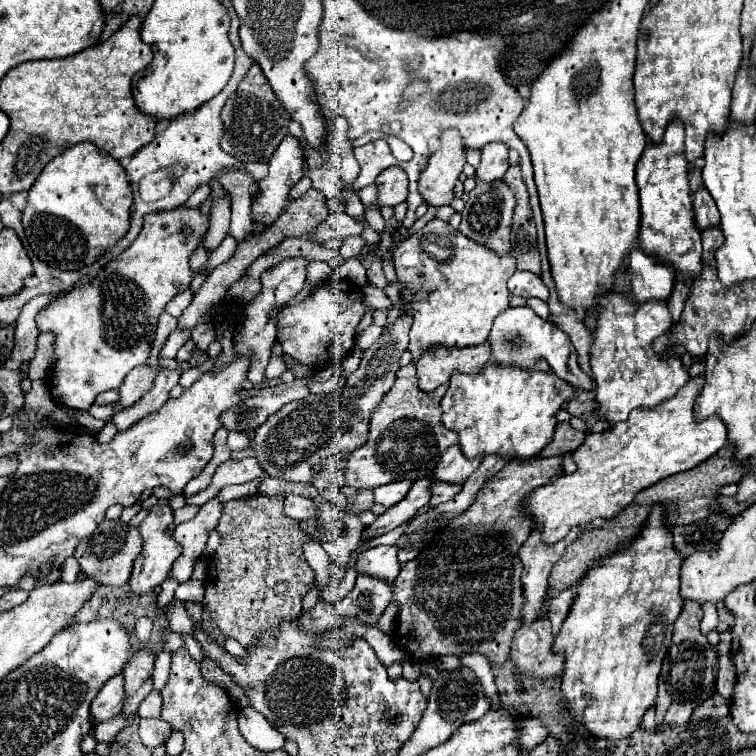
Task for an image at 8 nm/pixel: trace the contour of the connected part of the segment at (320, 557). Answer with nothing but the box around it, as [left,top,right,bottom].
[304,541,330,589]

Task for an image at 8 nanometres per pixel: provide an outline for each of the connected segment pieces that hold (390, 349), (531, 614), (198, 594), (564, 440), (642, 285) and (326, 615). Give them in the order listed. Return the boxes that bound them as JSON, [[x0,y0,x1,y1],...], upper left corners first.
[[252,309,408,483],[518,529,580,623],[174,580,204,603],[540,423,586,457],[630,249,676,303],[298,599,342,631]]

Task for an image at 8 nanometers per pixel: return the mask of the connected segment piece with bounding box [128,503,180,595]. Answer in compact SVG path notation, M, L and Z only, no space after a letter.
M152 505L150 507L150 513L146 515L146 519L138 525L138 531L142 535L142 551L140 555L136 557L134 561L134 567L132 567L132 575L130 575L130 581L128 581L128 587L130 587L130 593L134 595L144 595L148 591L154 591L162 585L162 581L166 579L168 575L168 569L172 567L172 563L176 561L176 557L180 557L180 547L172 541L172 535L166 535L166 529L172 525L172 519L174 519L174 513L168 505Z

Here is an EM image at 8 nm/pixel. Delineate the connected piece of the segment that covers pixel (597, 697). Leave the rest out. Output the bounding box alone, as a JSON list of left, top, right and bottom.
[552,513,684,739]

